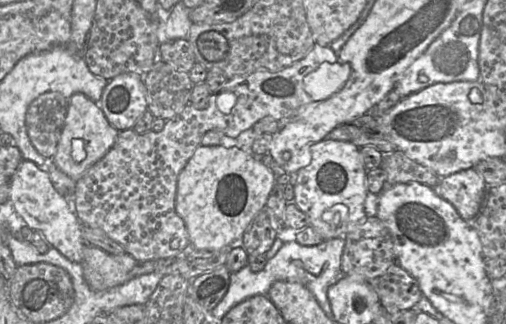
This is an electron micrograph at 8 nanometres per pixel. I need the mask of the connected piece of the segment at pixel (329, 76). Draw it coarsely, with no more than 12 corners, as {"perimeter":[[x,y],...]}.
{"perimeter":[[323,63],[303,79],[312,101],[328,99],[346,83],[347,63]]}

